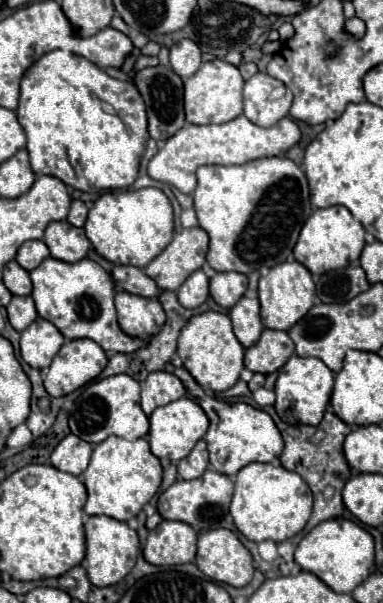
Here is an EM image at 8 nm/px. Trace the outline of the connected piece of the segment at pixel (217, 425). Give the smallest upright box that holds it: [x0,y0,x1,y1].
[171,368,283,476]

